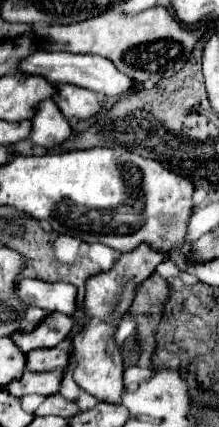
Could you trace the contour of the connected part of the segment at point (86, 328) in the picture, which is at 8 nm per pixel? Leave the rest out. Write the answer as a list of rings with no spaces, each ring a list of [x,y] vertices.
[[[139,245],[139,249],[133,249],[131,253],[121,253],[119,261],[115,261],[115,267],[89,277],[85,283],[87,293],[83,301],[83,313],[87,319],[73,335],[73,379],[83,391],[97,397],[99,401],[117,403],[123,393],[123,357],[119,347],[111,341],[111,335],[115,323],[129,309],[135,297],[135,287],[147,279],[165,259],[165,253],[149,249],[149,245]]]

